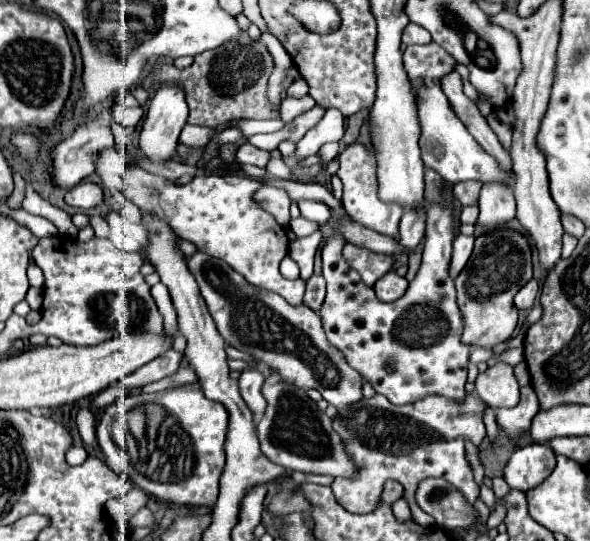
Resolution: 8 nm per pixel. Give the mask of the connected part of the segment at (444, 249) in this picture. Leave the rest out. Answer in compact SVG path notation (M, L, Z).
M452 195L452 207L446 207L446 209L440 207L440 203L428 203L428 211L426 211L426 245L424 245L422 265L420 265L416 277L410 281L410 287L408 287L408 291L404 293L404 297L400 297L398 301L392 301L392 303L382 303L382 301L374 295L374 289L368 287L368 285L364 285L364 281L360 279L360 275L358 275L354 269L348 267L348 263L346 263L344 257L342 257L342 247L344 247L344 243L346 243L344 237L340 237L340 235L338 235L338 237L332 237L332 239L328 239L328 241L324 243L324 247L322 247L322 263L324 263L322 275L324 275L326 283L328 283L328 293L326 293L326 299L324 299L324 303L322 303L320 317L322 317L322 323L324 323L326 337L328 337L328 341L330 341L336 349L340 349L340 351L344 353L344 357L348 359L348 365L350 365L352 369L356 369L368 383L372 383L372 387L374 387L376 393L388 397L390 403L408 405L408 403L416 403L416 401L422 399L424 395L440 395L440 397L446 397L446 399L452 399L452 401L460 401L460 403L466 399L464 385L466 385L468 357L470 357L470 349L472 349L472 347L466 345L466 343L462 343L462 339L460 339L460 335L462 335L462 331L464 331L464 317L460 315L460 309L458 309L458 303L456 303L454 279L448 275L450 257L452 257L452 243L454 243L454 239L456 239L456 231L454 231L454 221L456 221L456 217L454 217L454 213L460 211L460 209L462 209L462 207L460 207L460 201L458 201L454 195Z

